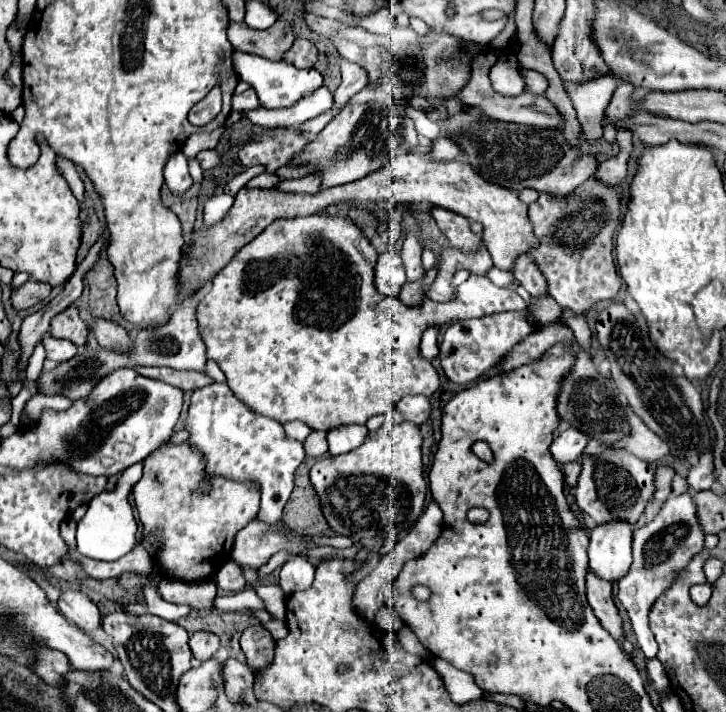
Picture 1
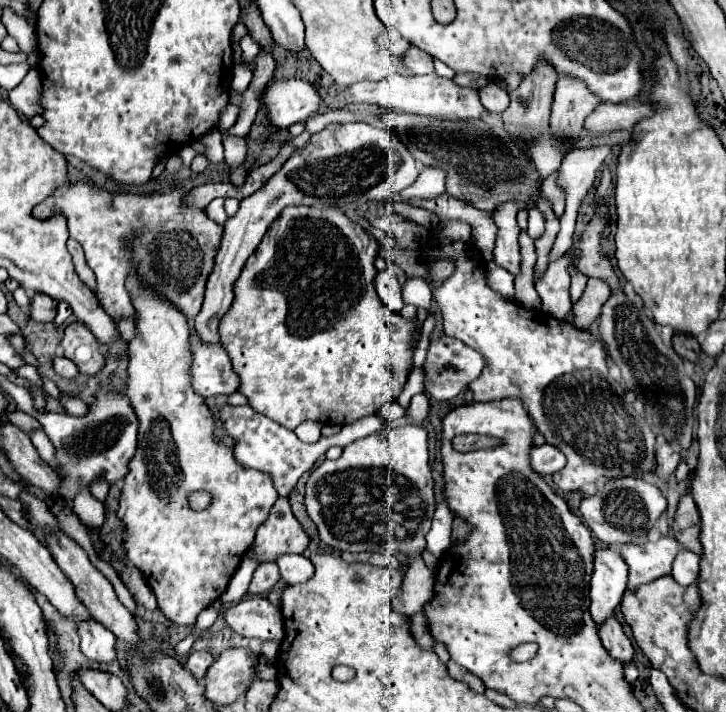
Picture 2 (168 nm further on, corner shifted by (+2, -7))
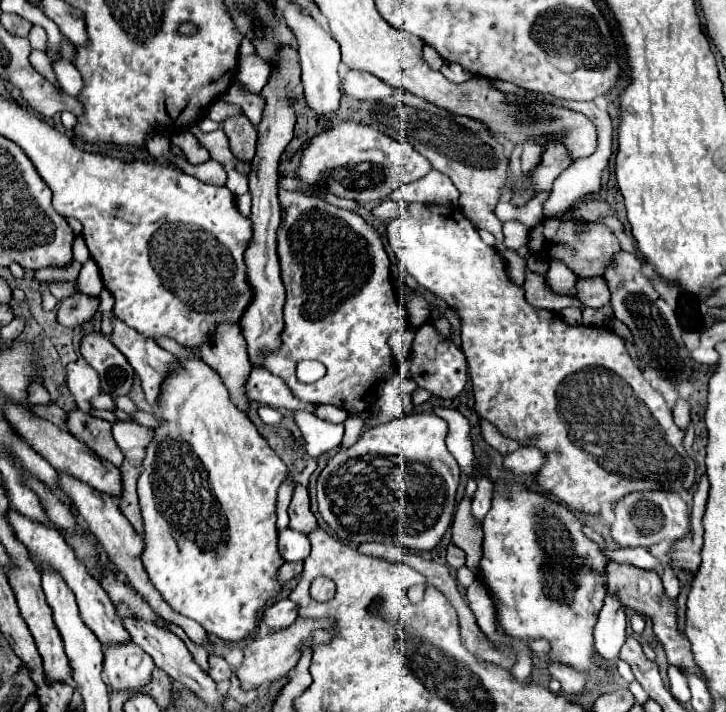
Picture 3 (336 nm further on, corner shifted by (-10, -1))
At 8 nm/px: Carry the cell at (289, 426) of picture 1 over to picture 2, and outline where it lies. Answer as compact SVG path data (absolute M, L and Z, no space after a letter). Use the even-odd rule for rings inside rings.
M304 421L304 423L300 423L294 429L294 433L304 443L316 443L320 439L320 429L322 429L322 423L318 423L318 421Z

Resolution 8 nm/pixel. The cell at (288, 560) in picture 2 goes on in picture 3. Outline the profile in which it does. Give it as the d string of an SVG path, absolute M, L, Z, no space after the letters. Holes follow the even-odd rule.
M284 529L278 535L278 553L286 563L304 561L310 553L310 541L306 535L302 535L298 531Z

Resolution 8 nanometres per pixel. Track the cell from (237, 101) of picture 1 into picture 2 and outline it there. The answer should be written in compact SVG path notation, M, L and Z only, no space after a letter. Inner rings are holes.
M226 105L226 107L220 111L220 119L218 119L216 129L218 129L218 131L228 131L228 129L236 123L236 119L238 119L238 107Z

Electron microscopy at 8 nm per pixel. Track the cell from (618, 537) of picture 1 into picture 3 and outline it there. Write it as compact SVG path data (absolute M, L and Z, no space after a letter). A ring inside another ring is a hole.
M608 593L594 627L594 645L604 661L616 661L618 651L626 641L626 607L616 601L614 593Z

